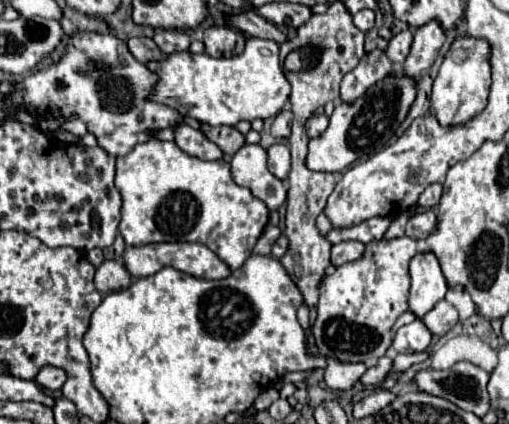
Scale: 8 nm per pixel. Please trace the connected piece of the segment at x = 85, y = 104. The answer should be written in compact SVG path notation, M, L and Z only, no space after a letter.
M76 30L66 44L64 56L52 66L26 76L20 84L24 90L18 110L30 112L34 118L70 118L78 116L90 134L96 136L98 146L106 154L120 158L128 154L138 142L148 142L158 130L174 130L184 116L170 106L162 106L150 98L158 76L128 50L126 40L114 34L98 34Z

